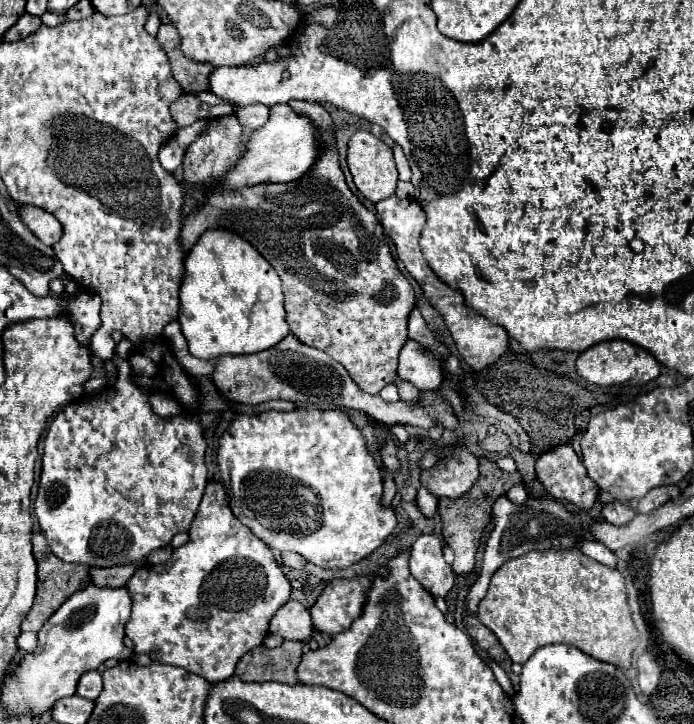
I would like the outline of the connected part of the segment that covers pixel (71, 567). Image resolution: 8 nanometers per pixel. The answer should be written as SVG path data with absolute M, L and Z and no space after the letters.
M42 532L32 534L32 546L34 546L34 558L38 562L38 592L36 592L34 606L30 608L28 616L22 622L24 632L28 632L28 630L38 632L44 626L44 622L64 604L64 600L68 596L72 596L76 590L86 588L90 582L90 568L84 564L68 564L68 562L62 562L60 558L52 556L52 550L48 548L48 542Z

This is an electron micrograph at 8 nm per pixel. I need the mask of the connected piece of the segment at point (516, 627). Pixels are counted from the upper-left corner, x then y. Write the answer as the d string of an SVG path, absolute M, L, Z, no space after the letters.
M580 550L528 552L520 558L510 560L492 576L490 588L482 598L482 602L478 604L478 618L498 636L506 654L512 658L512 662L518 664L524 664L542 646L570 644L596 660L610 662L618 668L628 670L632 652L638 646L638 630L634 626L632 612L628 606L624 576L618 570L612 570L588 558Z

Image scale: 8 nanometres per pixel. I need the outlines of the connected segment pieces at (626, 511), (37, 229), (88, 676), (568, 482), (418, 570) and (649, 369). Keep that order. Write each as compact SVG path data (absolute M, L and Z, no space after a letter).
M614 500L614 502L610 502L610 504L606 504L606 506L602 508L602 514L604 514L606 522L610 522L610 524L614 524L614 526L624 526L624 524L628 524L628 522L634 520L636 510L632 510L632 508L626 506L624 502Z
M20 206L20 218L48 246L54 246L62 238L62 224L38 206Z
M98 670L84 672L82 678L78 680L76 694L82 696L82 698L88 698L88 700L96 700L100 692L102 692L102 676L100 676L100 672Z
M562 444L542 454L536 460L536 476L548 494L558 500L570 500L574 506L588 510L598 498L600 488L588 478L572 444Z
M436 534L420 536L410 550L410 572L432 596L446 596L454 586L454 572L442 556L442 542Z
M608 340L608 342L600 342L588 350L584 350L578 356L576 362L576 370L582 378L586 378L592 384L598 386L614 386L614 384L646 384L650 380L654 380L660 374L660 364L658 360L642 350L640 346L626 342L626 340Z

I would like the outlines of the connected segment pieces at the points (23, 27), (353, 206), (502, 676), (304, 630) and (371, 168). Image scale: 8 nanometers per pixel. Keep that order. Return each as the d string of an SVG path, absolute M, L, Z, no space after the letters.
M24 14L12 28L10 32L6 32L4 40L8 42L14 42L14 40L22 40L24 36L30 36L32 32L36 32L38 28L42 26L42 20L38 16L30 16L30 14Z
M290 100L288 104L294 112L312 118L326 138L326 150L318 164L304 178L288 184L254 184L240 190L216 188L238 164L246 144L234 114L208 120L206 130L184 154L184 190L200 188L206 200L186 216L182 248L190 250L208 228L224 226L228 232L238 232L278 272L284 288L286 322L298 340L342 362L362 391L376 395L388 383L394 383L400 398L416 400L420 390L396 377L398 354L408 340L406 322L414 308L414 290L392 258L382 224L346 186L338 166L330 114L318 102Z
M486 662L487 666L493 671L497 682L508 695L512 695L514 690L509 676L496 662Z
M288 600L270 620L270 634L278 634L284 640L306 642L312 636L312 620L308 610L300 602Z
M358 130L356 134L352 134L352 138L348 142L346 162L348 162L350 174L354 178L354 184L362 192L364 198L368 198L370 202L380 202L394 194L396 182L398 182L398 170L396 170L396 164L392 158L392 148L384 140L380 140L372 132Z

